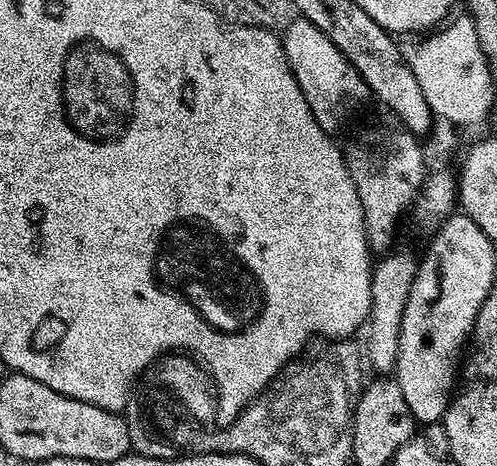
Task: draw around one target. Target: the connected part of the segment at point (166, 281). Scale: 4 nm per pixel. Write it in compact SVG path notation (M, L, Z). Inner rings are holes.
M186 213L186 217L170 217L170 221L162 225L162 233L154 237L154 253L150 253L150 285L154 285L162 297L174 297L174 301L178 301L176 283L182 277L192 277L234 317L234 327L230 329L218 327L202 317L202 325L206 325L210 333L218 333L218 337L246 337L246 333L254 333L258 321L262 321L266 309L270 309L266 285L262 285L262 277L254 273L254 265L230 245L230 237L222 237L222 229L218 229L214 221L194 217L194 213Z

